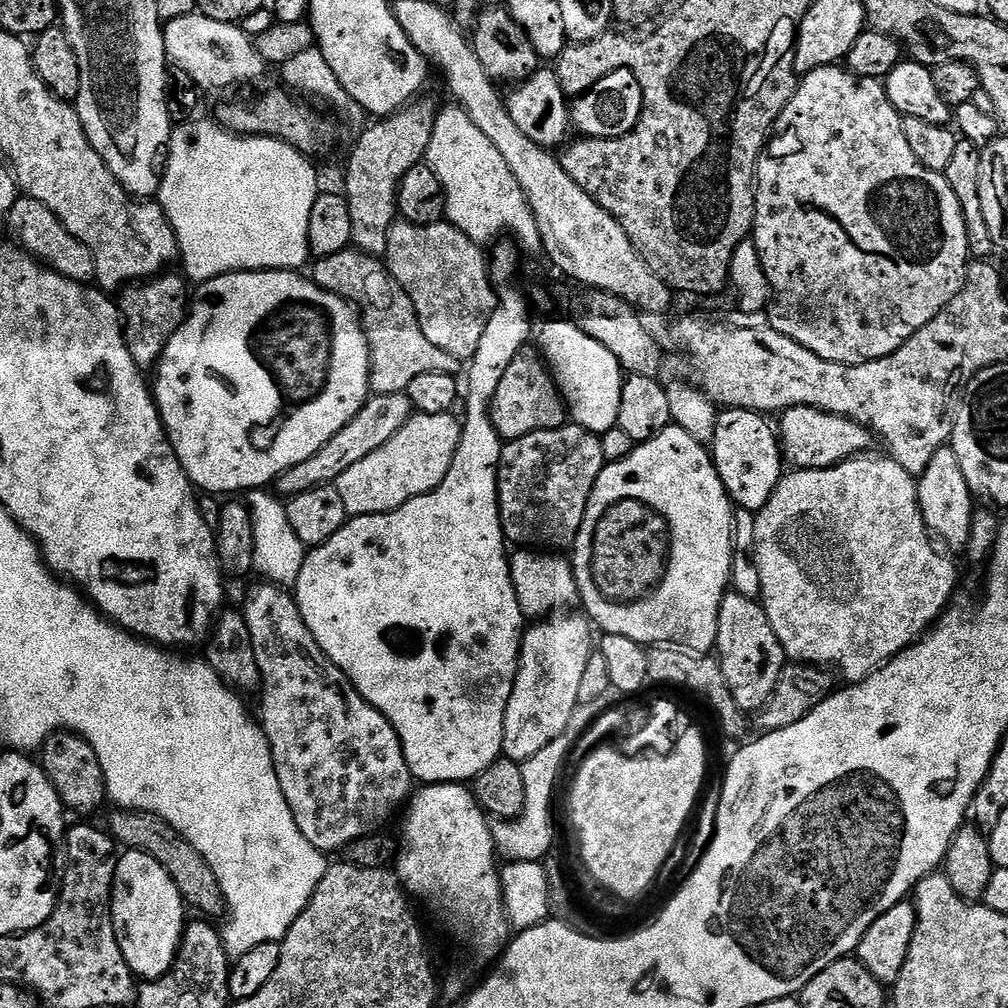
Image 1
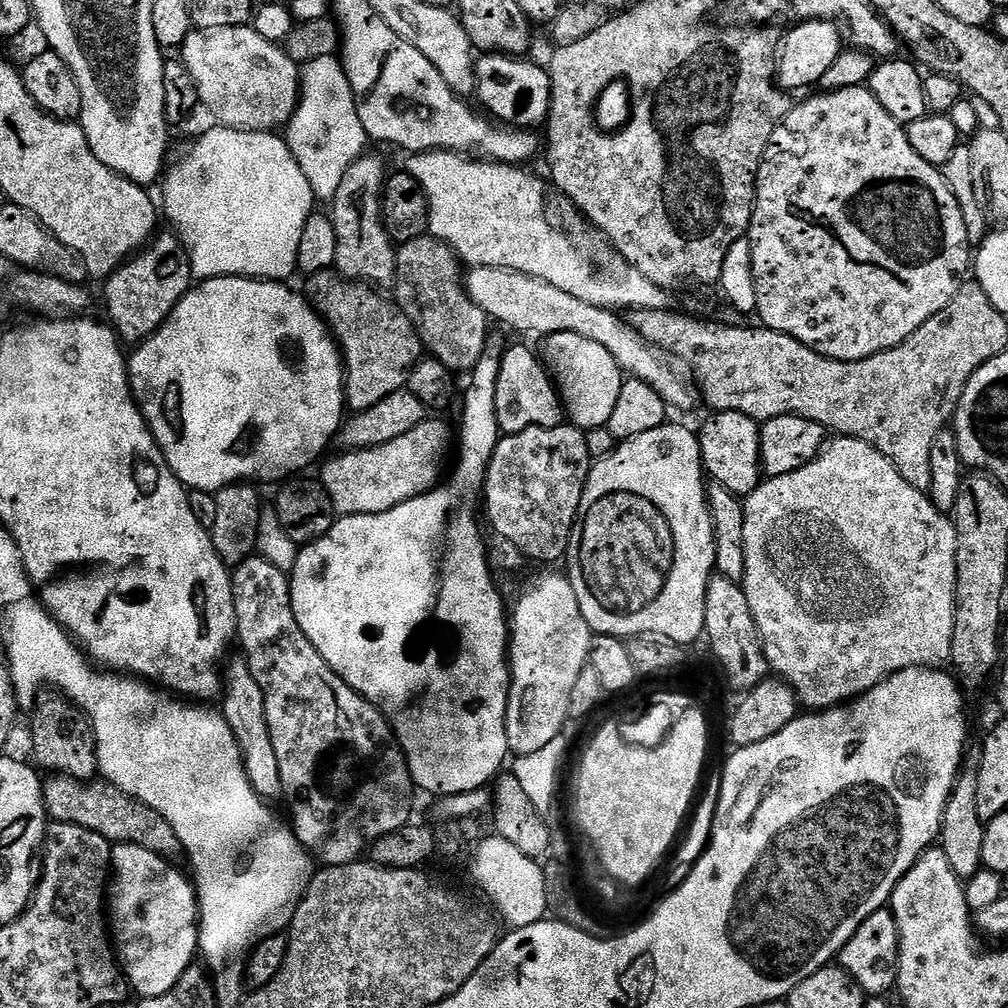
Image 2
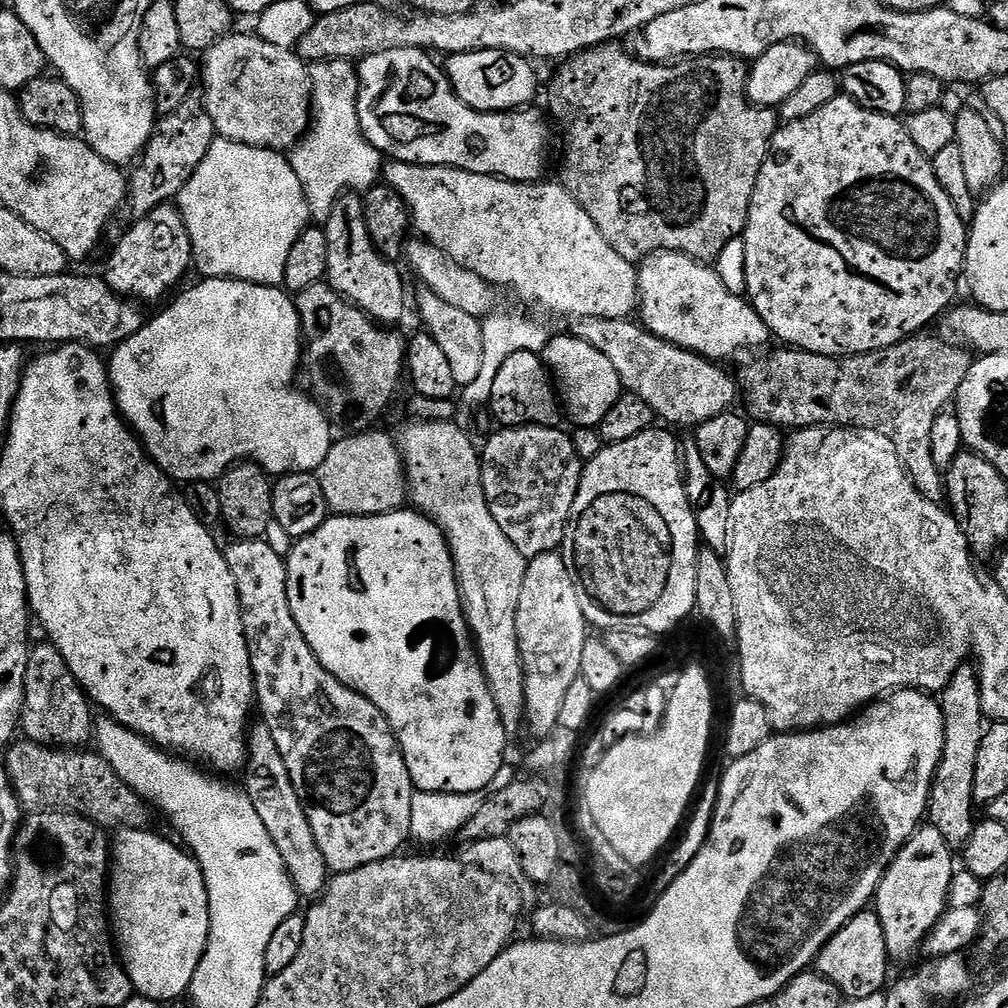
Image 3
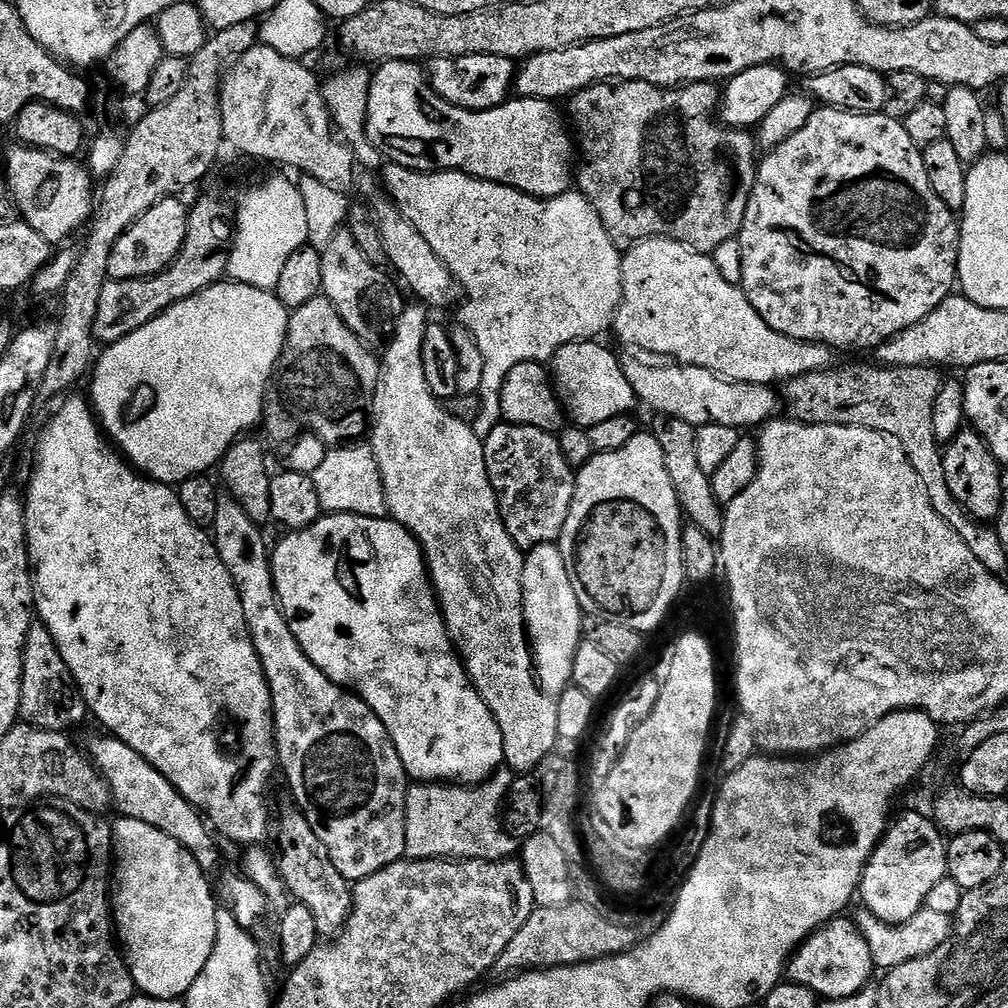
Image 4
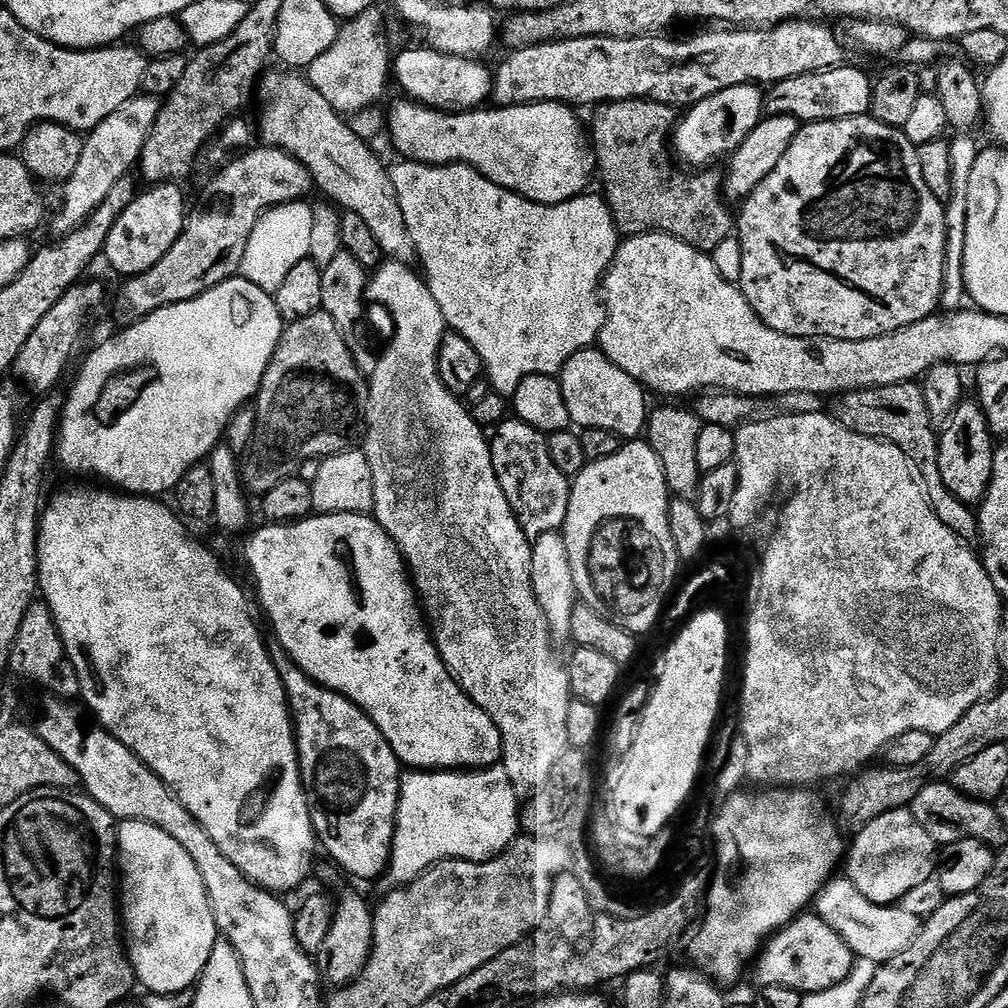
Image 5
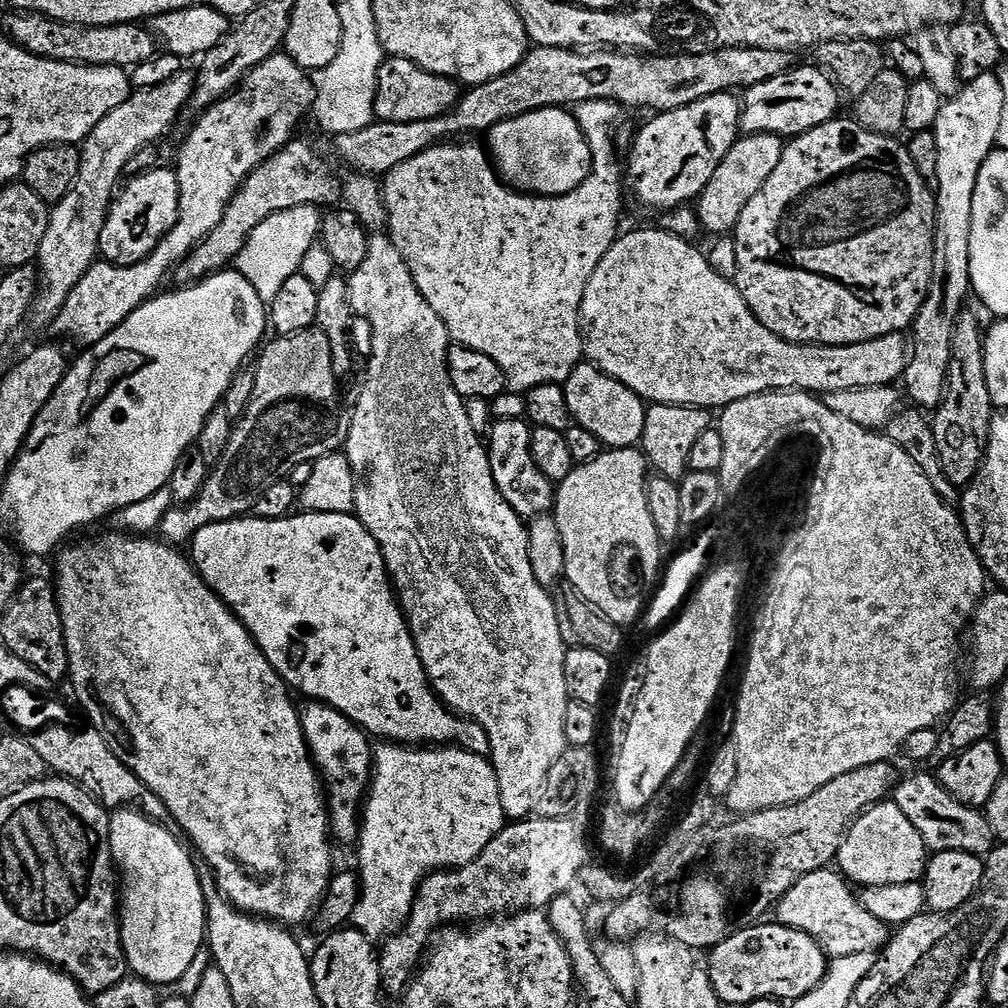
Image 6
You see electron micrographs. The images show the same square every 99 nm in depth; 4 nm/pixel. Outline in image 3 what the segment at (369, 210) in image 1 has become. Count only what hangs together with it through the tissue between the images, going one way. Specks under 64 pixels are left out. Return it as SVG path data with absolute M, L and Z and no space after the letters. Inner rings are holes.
M354 192L342 195L324 223L328 244L326 282L347 301L359 307L374 322L394 326L406 312L406 286L393 261L386 259L371 238L363 199Z

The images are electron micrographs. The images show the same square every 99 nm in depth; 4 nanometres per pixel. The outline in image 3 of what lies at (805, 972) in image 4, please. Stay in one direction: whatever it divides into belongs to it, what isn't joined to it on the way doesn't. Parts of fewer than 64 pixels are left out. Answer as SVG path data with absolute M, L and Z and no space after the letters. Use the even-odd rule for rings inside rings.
M865 910L850 918L826 946L816 955L815 971L838 986L841 997L851 1002L881 995L889 983L888 964L890 957L886 946L886 934L875 910Z

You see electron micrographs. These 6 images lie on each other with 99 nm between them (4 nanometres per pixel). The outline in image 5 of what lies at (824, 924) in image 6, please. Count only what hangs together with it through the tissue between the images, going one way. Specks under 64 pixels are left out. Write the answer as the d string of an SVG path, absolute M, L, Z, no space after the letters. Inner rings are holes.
M833 878L825 884L814 901L814 912L826 922L826 926L830 926L830 930L839 934L846 946L850 946L853 957L869 960L877 966L902 954L902 950L914 942L922 923L914 914L906 914L904 908L870 902L866 894L846 878Z

